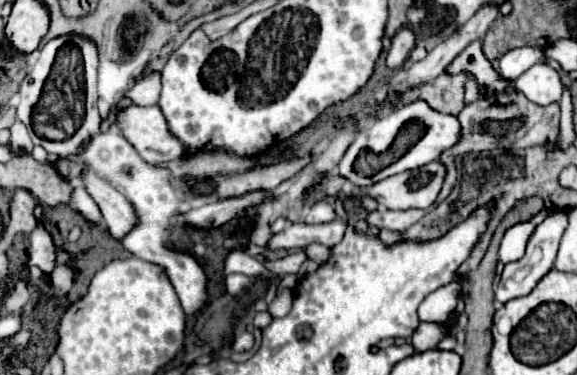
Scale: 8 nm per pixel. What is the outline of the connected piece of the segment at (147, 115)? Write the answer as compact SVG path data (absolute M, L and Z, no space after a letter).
M131 104L117 112L113 126L121 130L127 142L141 154L145 162L163 164L185 154L185 146L171 136L159 106L143 108Z

